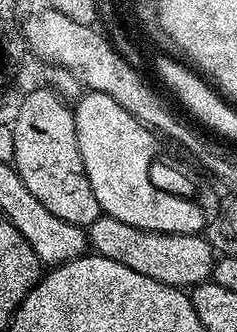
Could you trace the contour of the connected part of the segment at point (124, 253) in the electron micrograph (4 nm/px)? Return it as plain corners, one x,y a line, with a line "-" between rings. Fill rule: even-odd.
105,214
98,216
96,222
88,225
88,244
97,255
120,262
136,270
136,274
156,278
156,282
164,282
168,286
183,290
207,283
211,279
216,259
215,249
209,239
201,235
146,232
143,228
133,228
128,226
128,222
120,222
120,218

